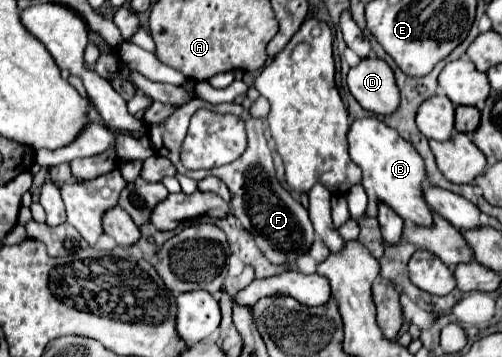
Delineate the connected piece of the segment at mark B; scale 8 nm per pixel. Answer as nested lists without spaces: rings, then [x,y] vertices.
[[[361,117],[355,119],[347,133],[347,147],[351,159],[363,169],[363,187],[369,195],[369,205],[365,215],[375,217],[377,215],[377,203],[387,203],[399,217],[403,217],[407,223],[415,225],[431,225],[431,209],[423,201],[421,185],[425,179],[425,165],[421,161],[421,155],[405,141],[395,129],[389,129],[383,121],[375,117]]]

